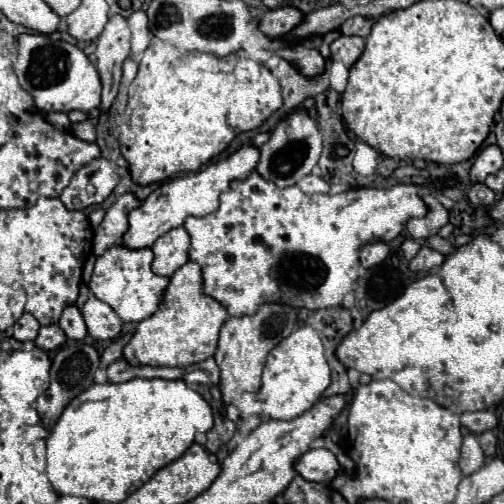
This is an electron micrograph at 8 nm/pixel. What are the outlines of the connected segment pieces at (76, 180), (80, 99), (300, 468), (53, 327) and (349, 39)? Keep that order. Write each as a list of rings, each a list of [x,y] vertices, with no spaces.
[[[96,158],[84,164],[60,194],[60,200],[68,210],[86,210],[94,204],[102,204],[120,182],[120,176],[106,158]]]
[[[22,34],[18,36],[18,44],[20,48],[14,62],[14,74],[18,76],[20,86],[28,94],[32,94],[38,110],[90,112],[100,106],[102,82],[100,82],[98,70],[78,46],[64,40],[56,40],[52,36],[44,36],[44,34]]]
[[[318,448],[318,450],[308,450],[306,454],[302,454],[294,462],[294,470],[308,482],[326,484],[340,472],[340,464],[330,450]]]
[[[50,324],[50,326],[42,326],[38,332],[38,338],[34,340],[34,344],[42,350],[56,350],[66,342],[66,334],[62,332],[62,328],[58,324]]]
[[[340,36],[330,44],[332,60],[344,62],[348,68],[360,58],[364,52],[364,38],[360,36]]]

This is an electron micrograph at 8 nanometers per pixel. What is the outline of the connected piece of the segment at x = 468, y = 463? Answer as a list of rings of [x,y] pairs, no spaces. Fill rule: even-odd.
[[[466,434],[462,440],[462,452],[460,452],[460,462],[458,462],[462,468],[462,474],[468,476],[468,474],[476,472],[484,462],[486,462],[486,458],[478,444],[478,438],[474,434]]]

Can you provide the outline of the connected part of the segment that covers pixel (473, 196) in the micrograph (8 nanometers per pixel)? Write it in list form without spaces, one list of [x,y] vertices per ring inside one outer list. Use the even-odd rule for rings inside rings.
[[[476,182],[476,184],[472,184],[472,188],[468,190],[468,200],[470,200],[472,204],[476,204],[476,206],[490,206],[490,204],[494,204],[496,194],[494,194],[488,186]]]

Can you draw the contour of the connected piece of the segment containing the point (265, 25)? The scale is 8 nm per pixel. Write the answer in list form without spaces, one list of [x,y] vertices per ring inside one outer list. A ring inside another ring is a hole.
[[[284,6],[284,8],[276,8],[276,10],[268,10],[260,20],[258,20],[258,28],[272,36],[272,38],[278,38],[278,36],[286,36],[290,34],[298,24],[302,24],[304,20],[304,14],[294,8],[294,6]]]

